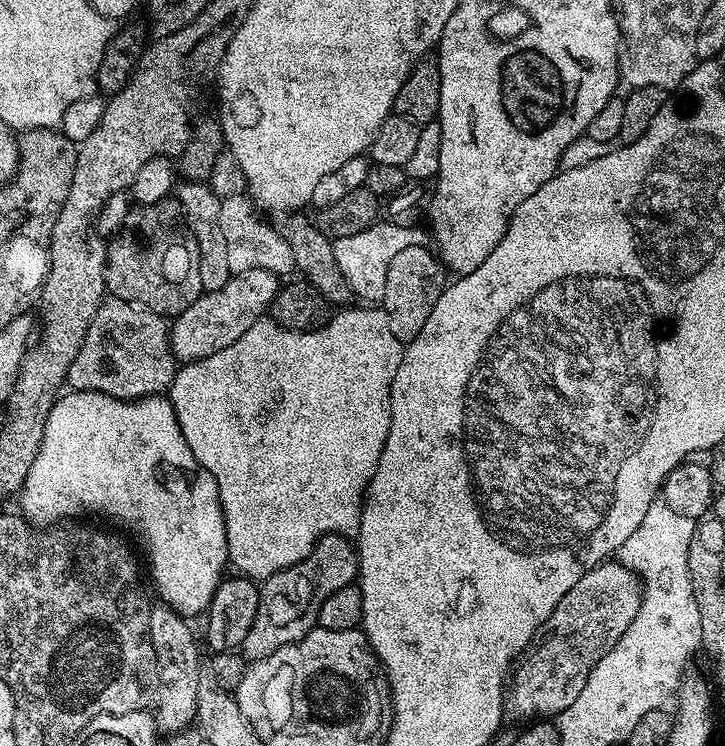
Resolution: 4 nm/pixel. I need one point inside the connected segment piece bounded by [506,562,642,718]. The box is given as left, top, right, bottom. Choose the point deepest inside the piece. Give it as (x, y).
(596, 611)

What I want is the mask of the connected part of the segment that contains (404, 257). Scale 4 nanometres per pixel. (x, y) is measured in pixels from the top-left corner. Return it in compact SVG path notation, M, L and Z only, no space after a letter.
M406 246L406 250L390 261L390 270L386 270L386 294L382 307L394 338L407 342L415 338L418 330L426 326L426 318L430 318L430 310L434 310L434 302L446 287L446 269L439 259L425 246Z

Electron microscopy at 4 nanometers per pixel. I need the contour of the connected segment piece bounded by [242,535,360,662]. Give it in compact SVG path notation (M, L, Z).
M322 537L308 557L263 581L258 614L254 614L254 626L250 626L250 634L246 634L244 639L243 655L255 662L274 654L274 650L282 650L282 646L296 644L317 627L316 619L318 610L322 610L322 602L326 602L334 590L342 590L342 586L353 583L359 571L358 548L349 537Z

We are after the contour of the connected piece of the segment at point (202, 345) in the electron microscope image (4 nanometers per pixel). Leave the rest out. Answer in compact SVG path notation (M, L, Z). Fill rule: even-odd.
M249 270L240 275L233 275L222 286L222 290L203 291L199 298L190 302L186 310L175 316L170 324L172 352L177 361L191 362L210 358L210 354L218 354L218 350L226 350L233 342L238 342L254 322L265 319L271 309L272 300L282 287L279 275L270 270Z

